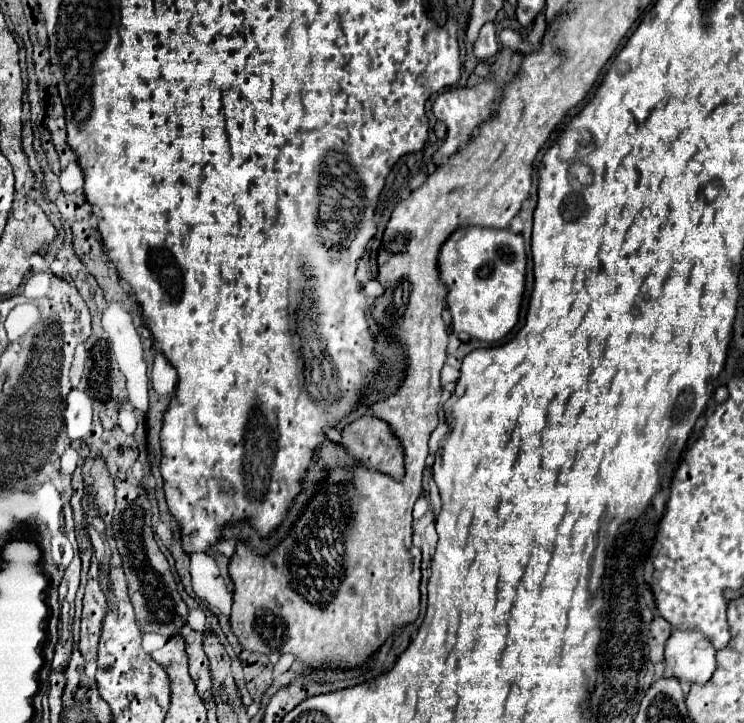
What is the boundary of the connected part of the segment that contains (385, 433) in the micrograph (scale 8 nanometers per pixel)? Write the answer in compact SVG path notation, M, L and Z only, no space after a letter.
M369 414L349 422L341 430L339 446L353 458L369 464L379 472L403 478L403 448L391 434L389 426Z

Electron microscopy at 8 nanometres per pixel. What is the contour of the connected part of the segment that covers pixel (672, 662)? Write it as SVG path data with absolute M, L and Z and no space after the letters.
M675 628L665 650L663 676L675 676L681 682L707 682L715 672L717 650L703 632Z

